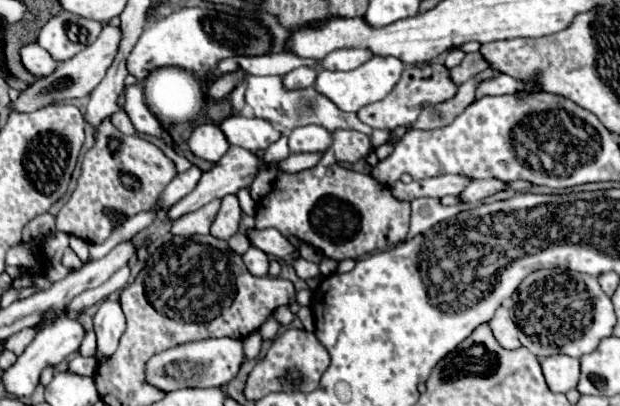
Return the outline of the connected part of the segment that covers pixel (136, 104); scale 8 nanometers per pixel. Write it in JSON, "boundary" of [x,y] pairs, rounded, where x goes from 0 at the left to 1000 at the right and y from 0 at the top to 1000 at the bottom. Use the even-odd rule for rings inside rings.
{"boundary":[[[211,209],[202,219],[202,273],[215,303],[215,313],[221,318],[221,328],[240,333],[240,337],[263,337],[263,313],[253,298],[253,288],[237,268],[234,259],[234,239],[231,239],[231,219],[221,209]]]}

